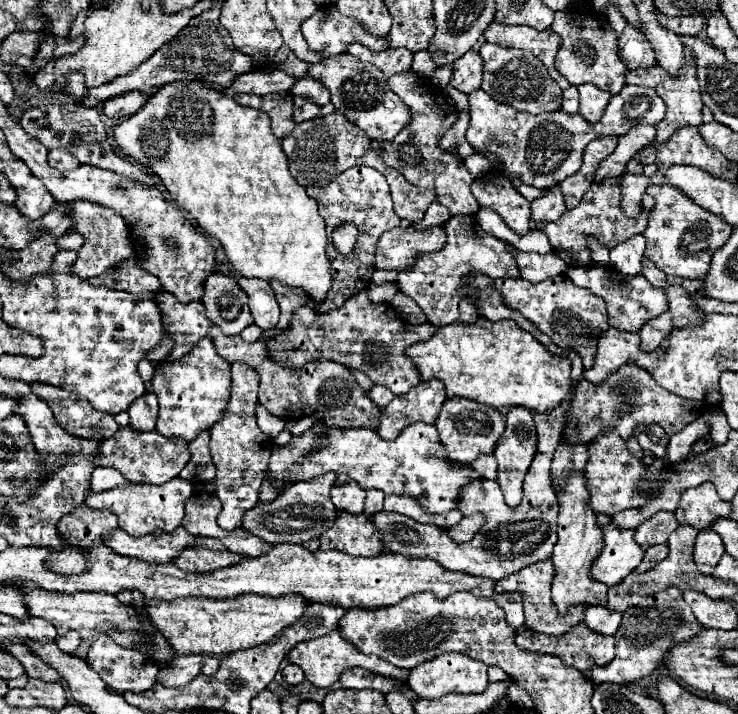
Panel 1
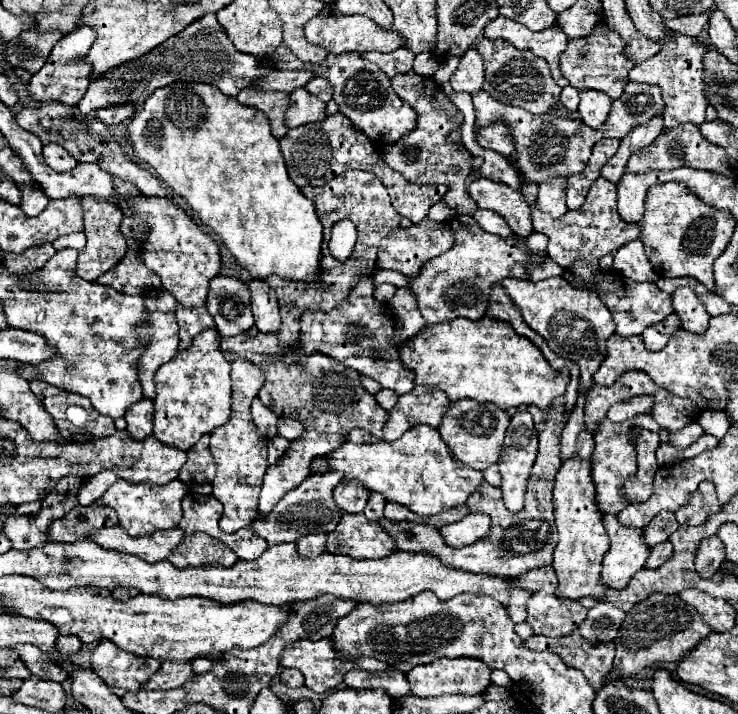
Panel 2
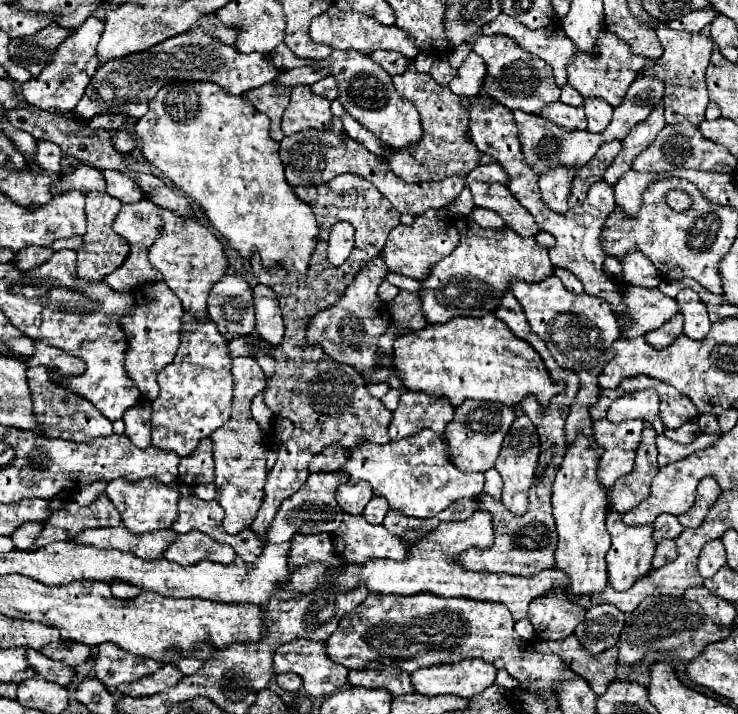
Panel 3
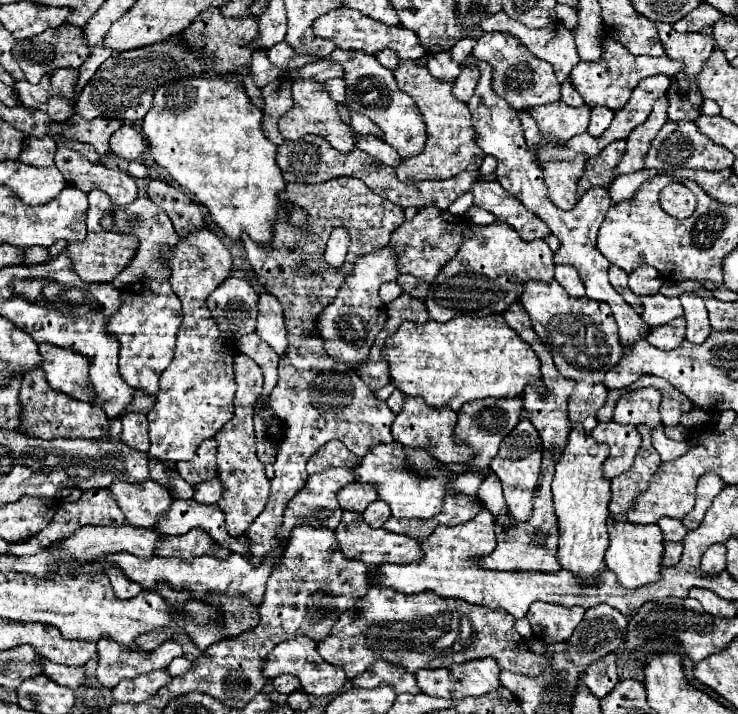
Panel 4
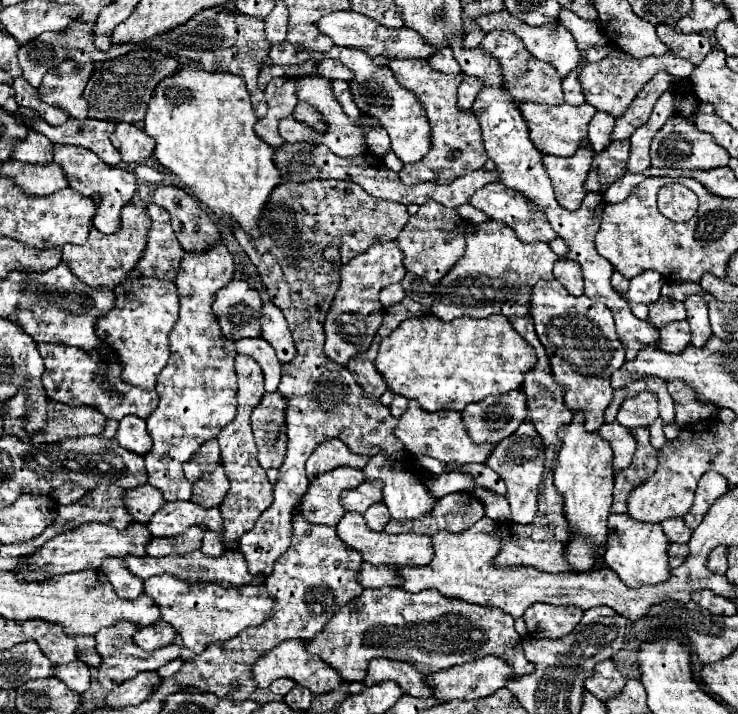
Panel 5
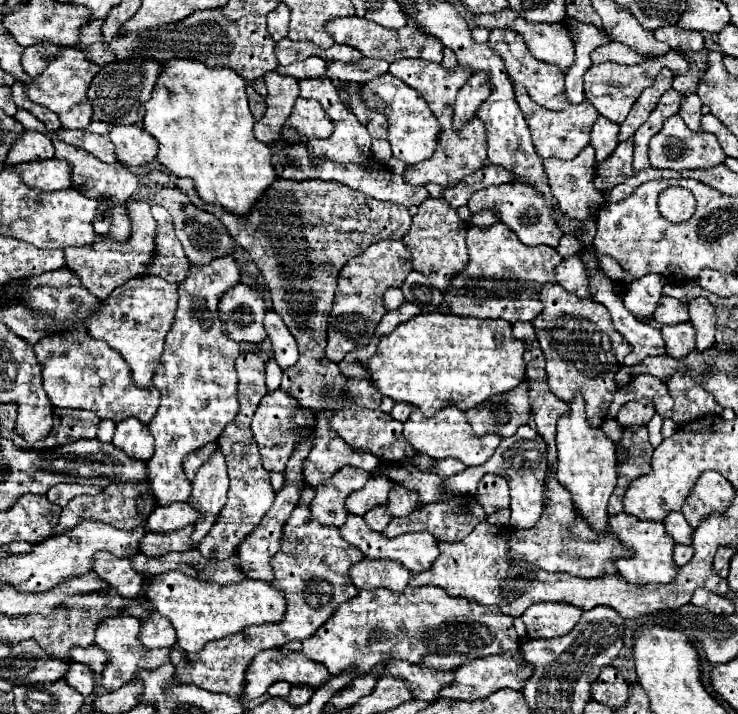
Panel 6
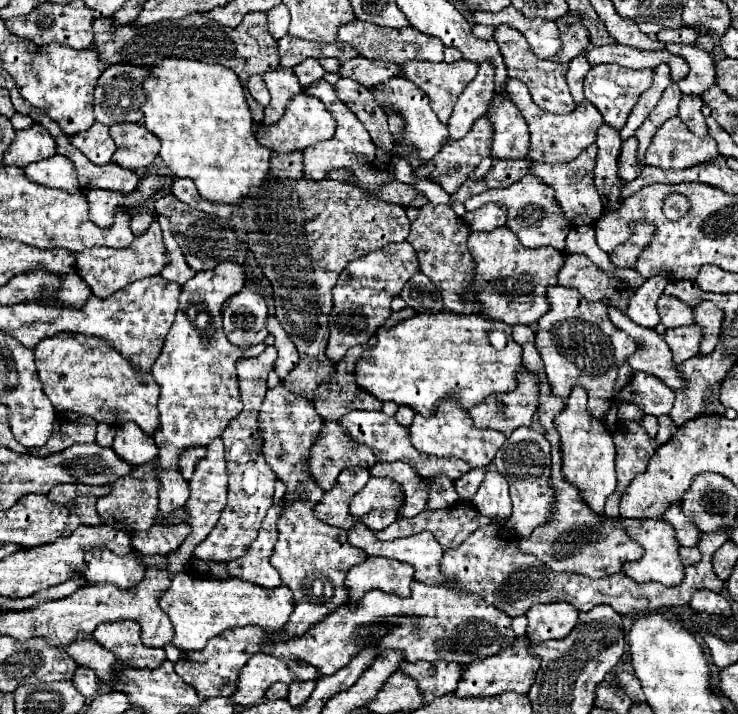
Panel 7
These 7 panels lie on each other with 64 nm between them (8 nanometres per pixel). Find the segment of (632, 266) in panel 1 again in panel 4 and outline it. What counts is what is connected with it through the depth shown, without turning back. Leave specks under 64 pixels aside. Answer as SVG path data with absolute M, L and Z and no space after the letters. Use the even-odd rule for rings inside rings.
M640 266L640 268L636 268L628 278L630 278L630 290L636 296L658 294L658 290L662 286L662 276L652 266Z

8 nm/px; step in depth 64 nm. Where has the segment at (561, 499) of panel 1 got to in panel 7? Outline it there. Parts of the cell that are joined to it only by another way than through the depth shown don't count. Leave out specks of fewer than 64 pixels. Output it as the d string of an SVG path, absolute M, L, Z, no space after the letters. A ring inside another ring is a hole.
M574 386L564 410L556 416L554 426L562 440L562 454L564 454L564 476L570 484L578 486L580 496L586 500L586 504L596 512L604 512L606 498L616 490L616 472L614 472L614 458L616 448L612 442L612 434L604 426L602 420L596 420L586 410L588 394L582 386Z

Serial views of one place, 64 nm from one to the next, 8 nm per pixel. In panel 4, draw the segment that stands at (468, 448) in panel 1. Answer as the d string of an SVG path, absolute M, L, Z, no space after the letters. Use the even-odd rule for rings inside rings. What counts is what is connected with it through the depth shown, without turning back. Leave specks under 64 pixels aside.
M514 396L514 398L484 398L484 400L474 400L462 406L462 410L458 412L458 424L456 424L456 436L466 440L474 452L476 458L470 460L470 464L474 466L488 466L490 460L496 456L498 446L502 442L502 438L506 434L512 432L512 428L520 422L522 418L522 396Z

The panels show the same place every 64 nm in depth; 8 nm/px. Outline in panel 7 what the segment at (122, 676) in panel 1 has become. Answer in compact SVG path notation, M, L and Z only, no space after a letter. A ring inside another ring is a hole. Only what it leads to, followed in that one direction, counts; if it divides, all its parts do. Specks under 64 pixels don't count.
M132 620L100 624L94 630L94 638L126 666L156 668L166 658L162 648L148 648L142 644L140 626Z

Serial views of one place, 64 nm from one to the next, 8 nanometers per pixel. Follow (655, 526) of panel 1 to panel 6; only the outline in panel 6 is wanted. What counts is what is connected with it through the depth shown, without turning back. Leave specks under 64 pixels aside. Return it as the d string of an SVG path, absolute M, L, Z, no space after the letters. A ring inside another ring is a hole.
M670 512L664 518L664 526L666 526L666 532L674 538L674 542L678 542L678 544L692 544L694 528L684 520L682 512Z

